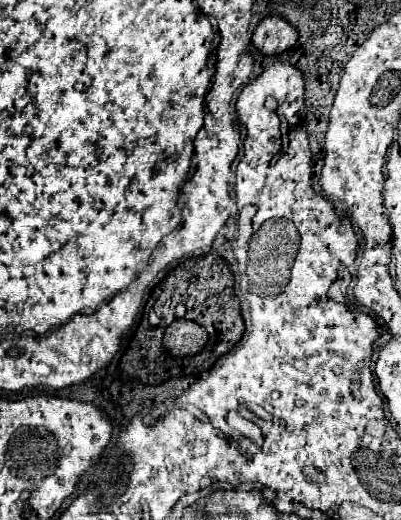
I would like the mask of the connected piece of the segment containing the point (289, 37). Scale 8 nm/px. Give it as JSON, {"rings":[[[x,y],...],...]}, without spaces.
{"rings":[[[265,17],[257,25],[251,41],[253,47],[259,49],[263,55],[281,55],[297,43],[297,37],[297,31],[285,19]]]}

